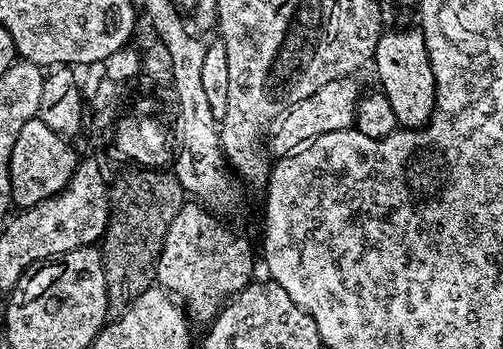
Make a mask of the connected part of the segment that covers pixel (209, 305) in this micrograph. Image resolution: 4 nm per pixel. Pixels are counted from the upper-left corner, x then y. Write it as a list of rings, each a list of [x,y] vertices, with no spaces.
[[[199,203],[184,204],[178,211],[178,215],[174,215],[174,223],[170,223],[170,231],[166,231],[162,251],[156,260],[155,280],[159,288],[167,289],[169,293],[179,298],[187,316],[193,322],[211,323],[226,302],[237,293],[241,293],[248,282],[253,280],[255,273],[252,272],[255,271],[256,265],[258,269],[257,258],[256,261],[252,258],[252,249],[248,246],[247,239],[239,237],[234,230],[227,229],[220,221],[223,220],[217,214],[205,209]]]

